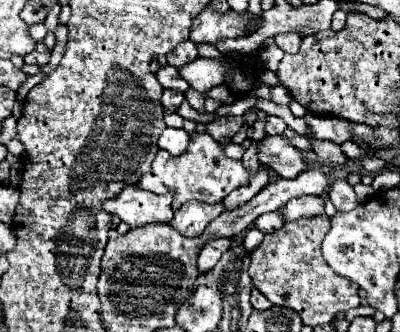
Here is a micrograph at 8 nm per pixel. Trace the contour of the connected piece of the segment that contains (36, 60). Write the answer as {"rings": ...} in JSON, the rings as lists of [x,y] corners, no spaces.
{"rings":[[[37,42],[37,48],[31,54],[24,56],[23,60],[25,64],[42,67],[43,64],[49,62],[49,50],[47,50],[47,46],[43,42]]]}

